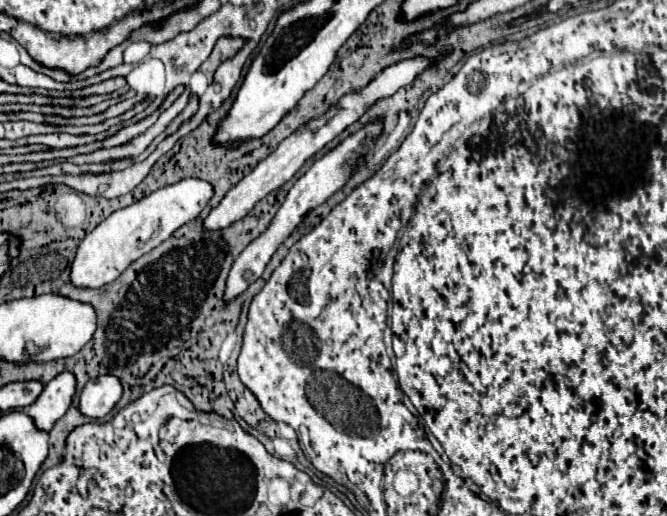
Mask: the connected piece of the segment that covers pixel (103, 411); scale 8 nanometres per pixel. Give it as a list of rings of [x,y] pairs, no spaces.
[[[98,376],[96,380],[88,380],[80,394],[80,410],[84,416],[102,418],[106,416],[116,402],[122,398],[122,384],[116,376]]]

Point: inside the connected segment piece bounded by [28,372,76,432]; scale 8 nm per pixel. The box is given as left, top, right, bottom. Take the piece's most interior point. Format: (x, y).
(52, 404)

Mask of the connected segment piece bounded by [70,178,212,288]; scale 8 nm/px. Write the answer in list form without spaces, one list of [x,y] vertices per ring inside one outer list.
[[[188,178],[152,192],[150,196],[134,202],[132,206],[112,212],[80,242],[76,258],[72,262],[72,284],[80,288],[102,288],[104,284],[114,282],[134,260],[162,244],[182,224],[198,218],[210,198],[212,186],[208,182]]]

